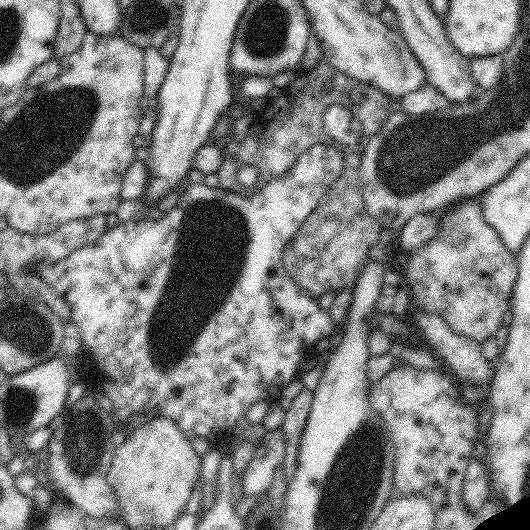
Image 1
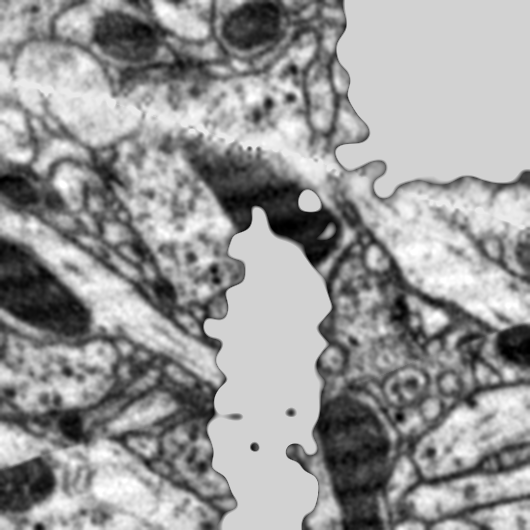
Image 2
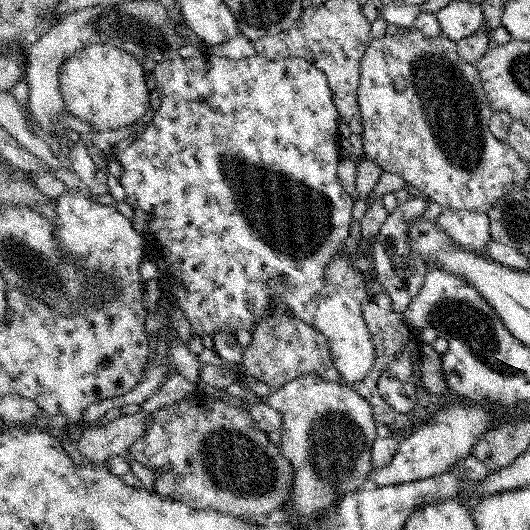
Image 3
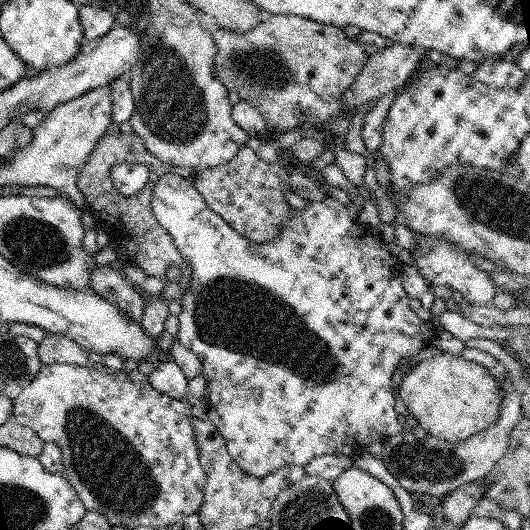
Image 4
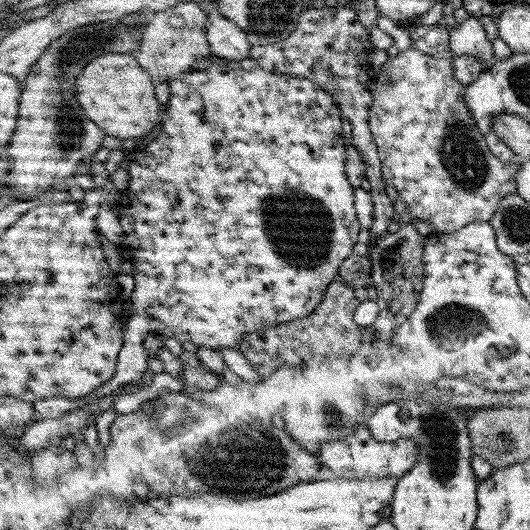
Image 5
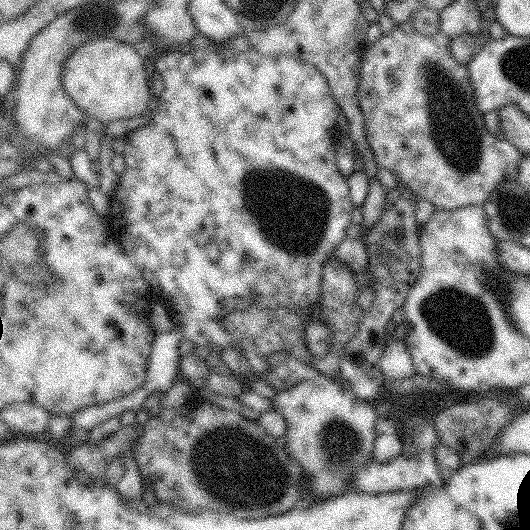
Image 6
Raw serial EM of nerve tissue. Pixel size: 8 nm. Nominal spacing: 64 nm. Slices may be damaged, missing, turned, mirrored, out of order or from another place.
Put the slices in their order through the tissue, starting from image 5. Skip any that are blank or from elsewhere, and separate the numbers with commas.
5, 6, 3, 4, 1, 2

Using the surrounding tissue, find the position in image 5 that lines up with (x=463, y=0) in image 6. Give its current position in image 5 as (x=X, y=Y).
(x=470, y=16)

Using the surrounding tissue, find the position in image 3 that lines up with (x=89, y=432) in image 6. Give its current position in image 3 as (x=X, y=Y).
(x=87, y=427)

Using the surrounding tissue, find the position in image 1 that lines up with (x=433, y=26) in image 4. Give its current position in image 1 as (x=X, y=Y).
(x=521, y=408)

